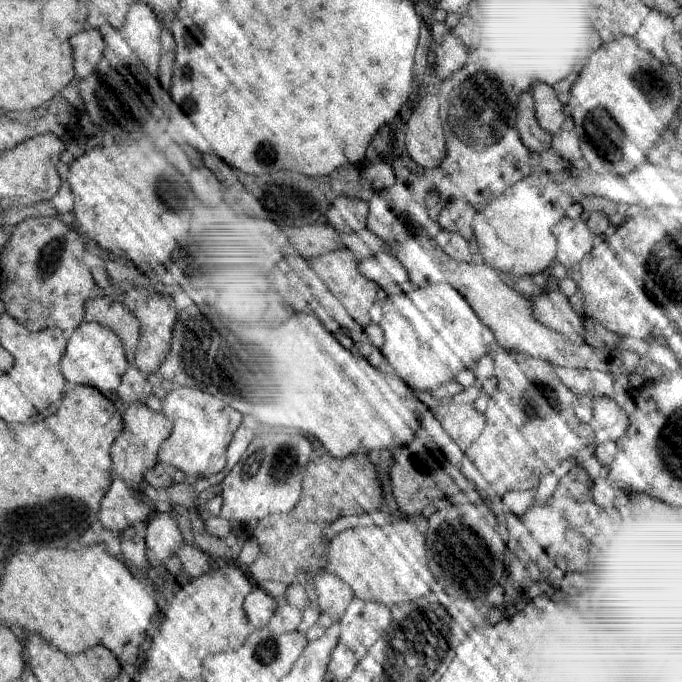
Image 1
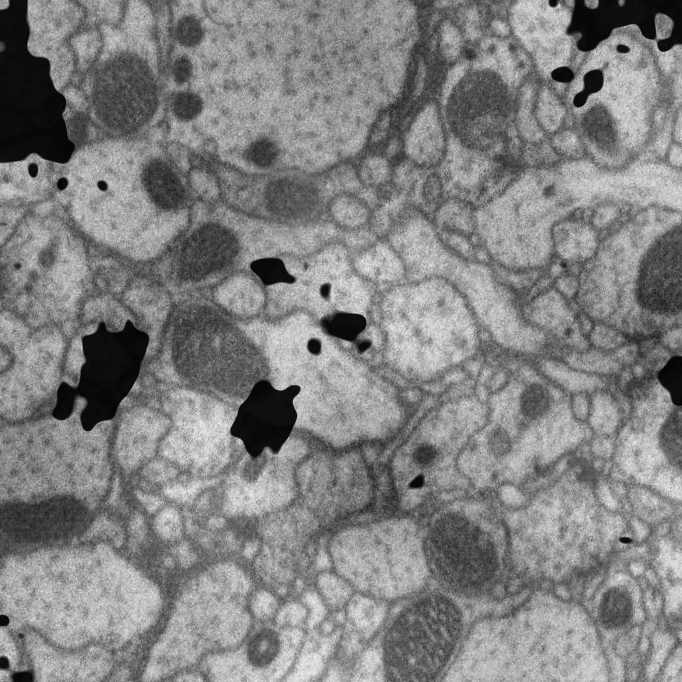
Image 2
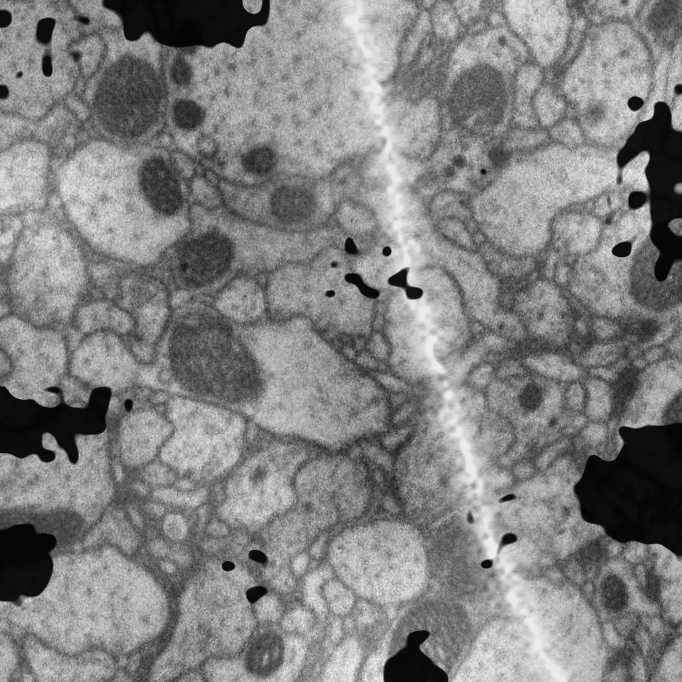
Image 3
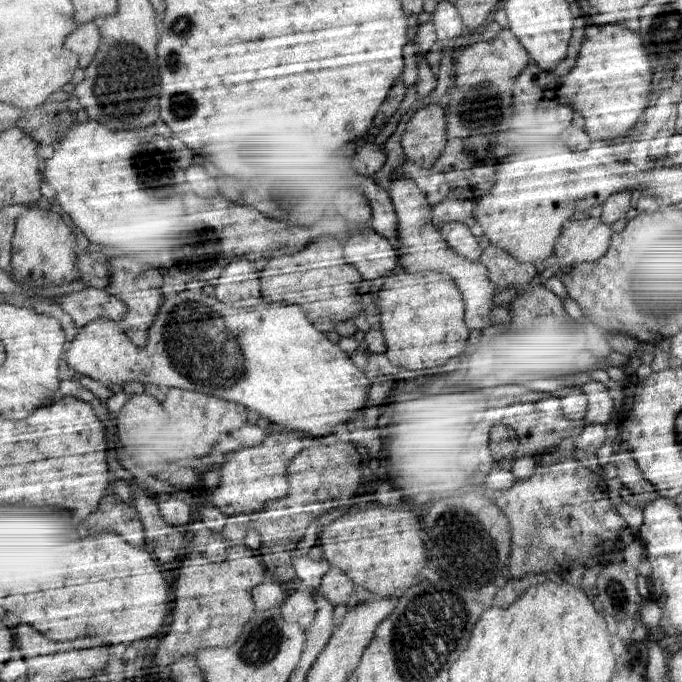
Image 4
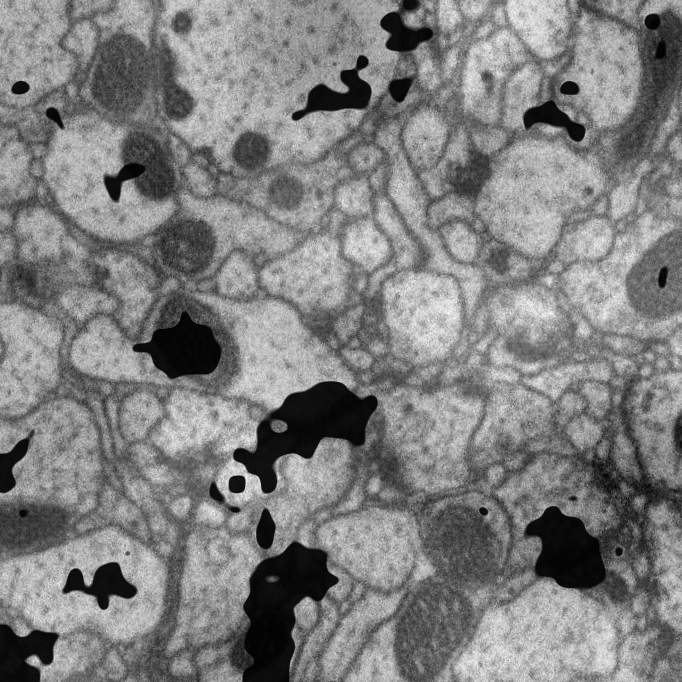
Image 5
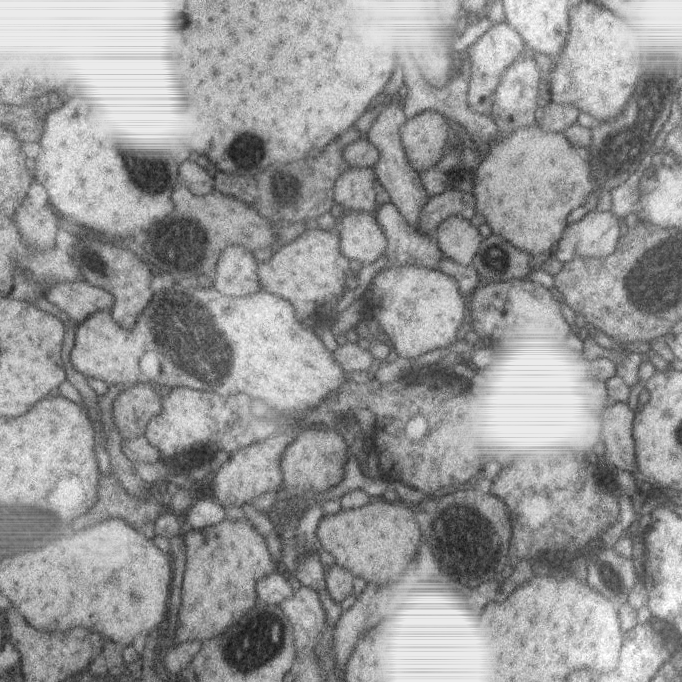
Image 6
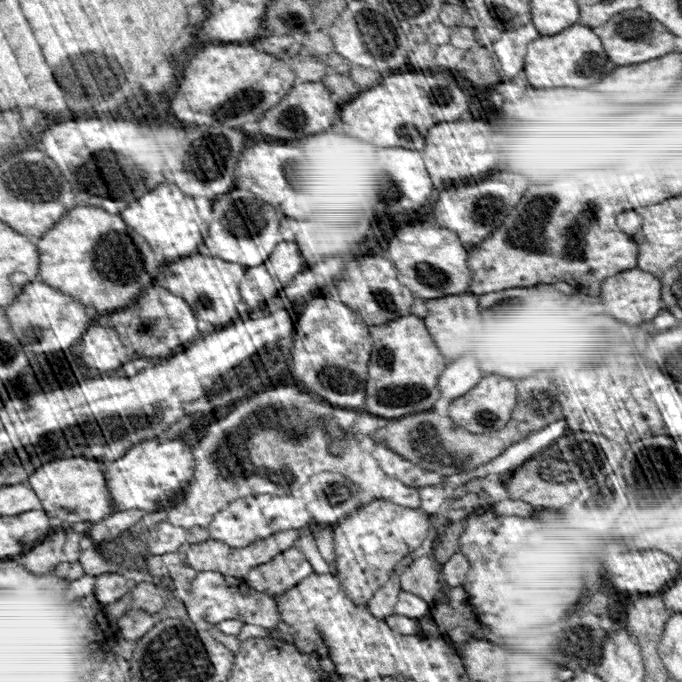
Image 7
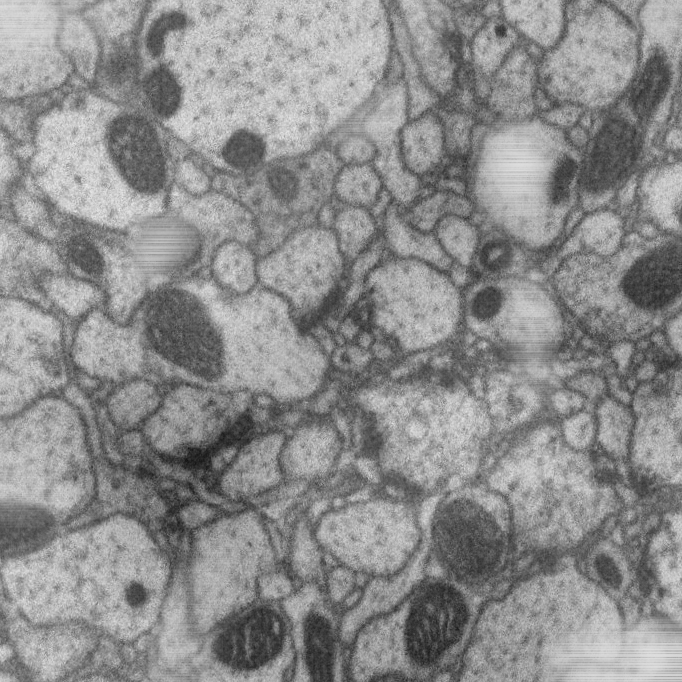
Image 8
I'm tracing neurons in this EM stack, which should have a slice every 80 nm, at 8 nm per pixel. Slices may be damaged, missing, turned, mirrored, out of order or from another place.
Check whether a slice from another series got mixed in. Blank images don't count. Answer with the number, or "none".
7

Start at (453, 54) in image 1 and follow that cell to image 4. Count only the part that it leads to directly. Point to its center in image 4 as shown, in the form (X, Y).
(447, 21)

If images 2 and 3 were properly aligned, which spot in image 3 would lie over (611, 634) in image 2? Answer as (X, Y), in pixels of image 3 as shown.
(608, 625)

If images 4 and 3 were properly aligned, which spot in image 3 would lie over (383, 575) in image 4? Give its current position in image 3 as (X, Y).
(386, 584)

